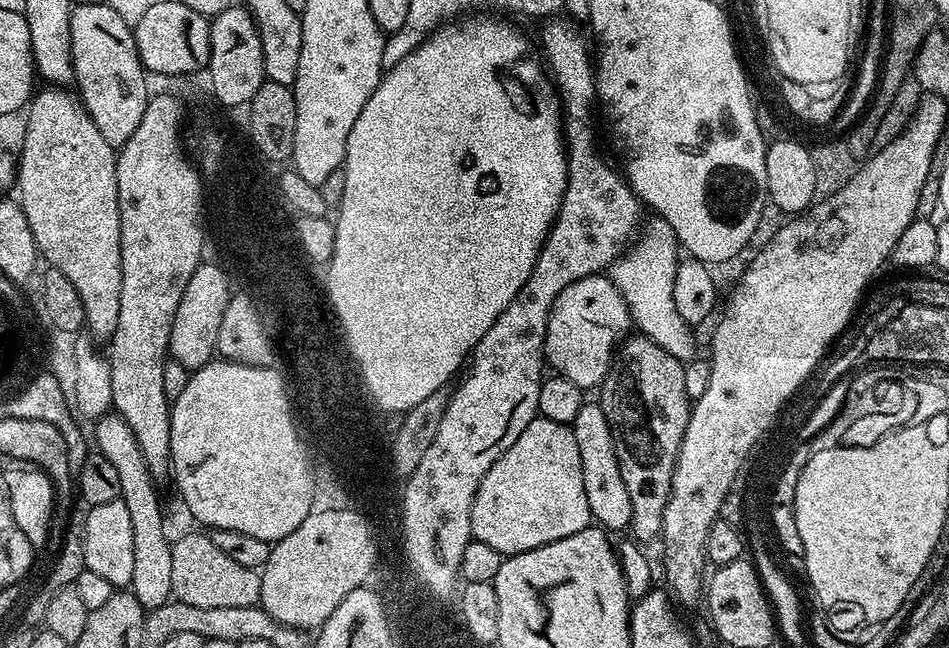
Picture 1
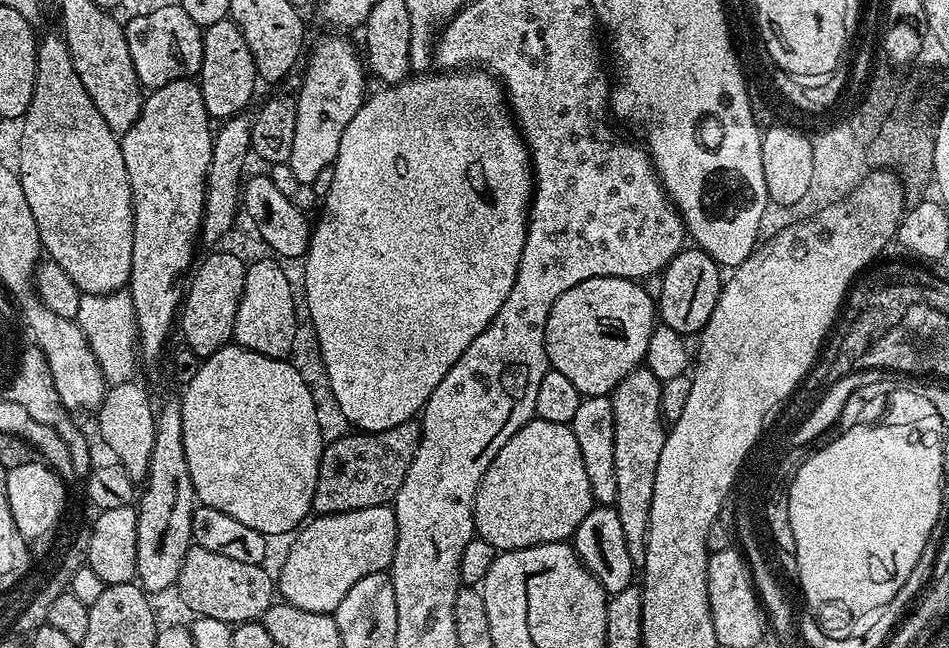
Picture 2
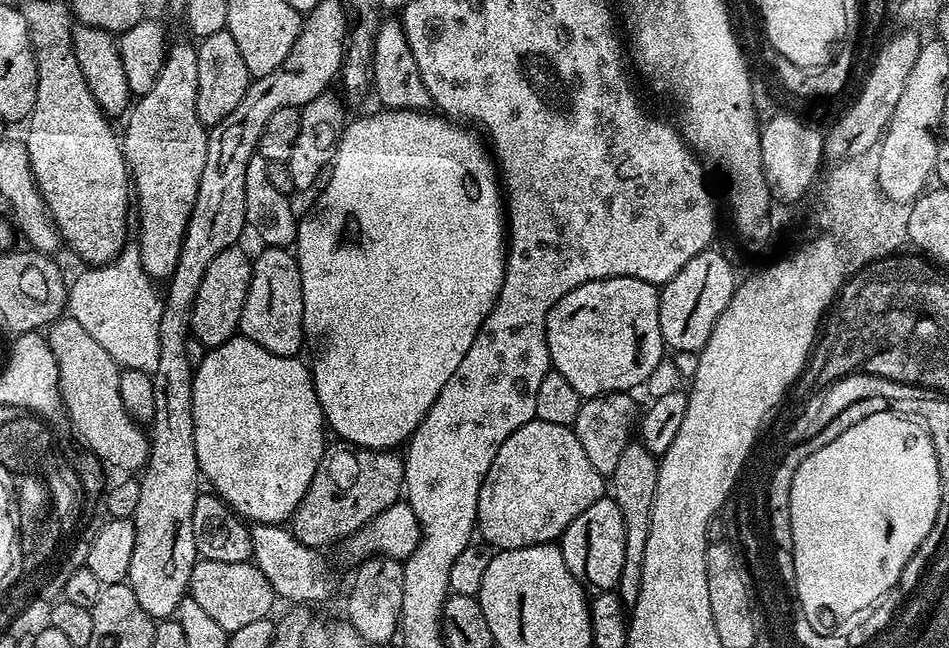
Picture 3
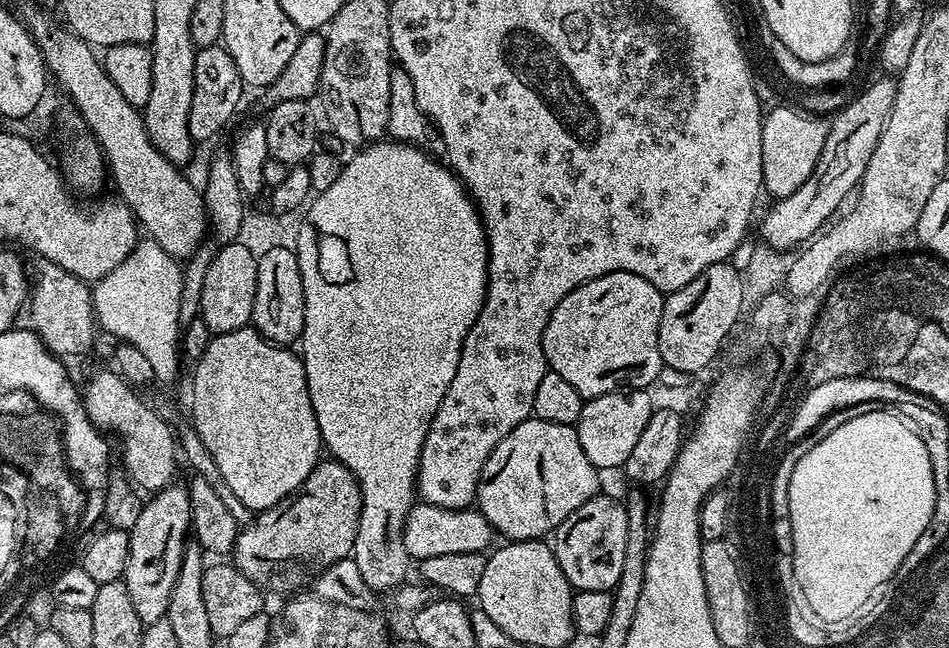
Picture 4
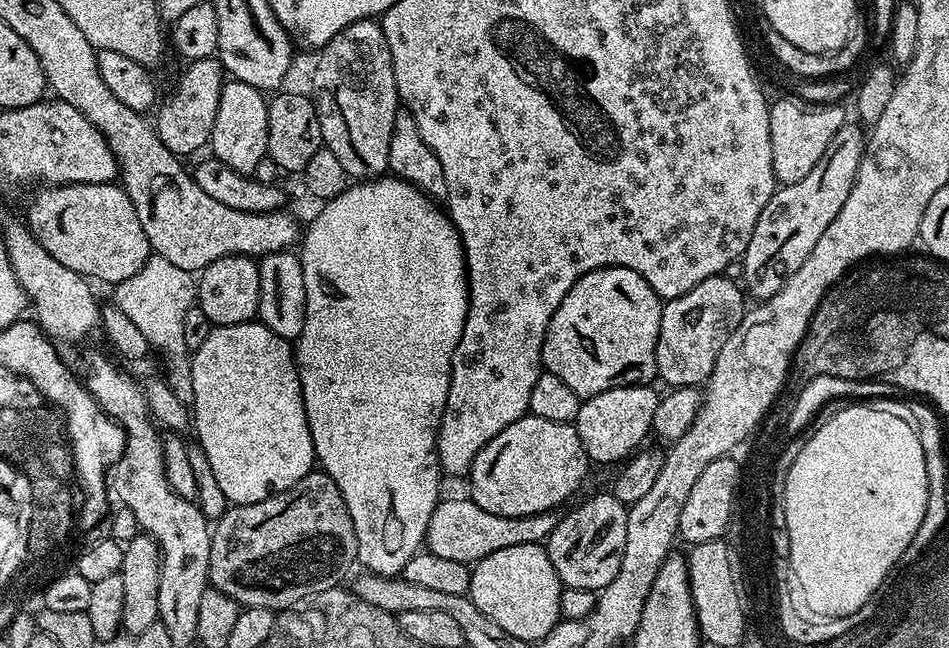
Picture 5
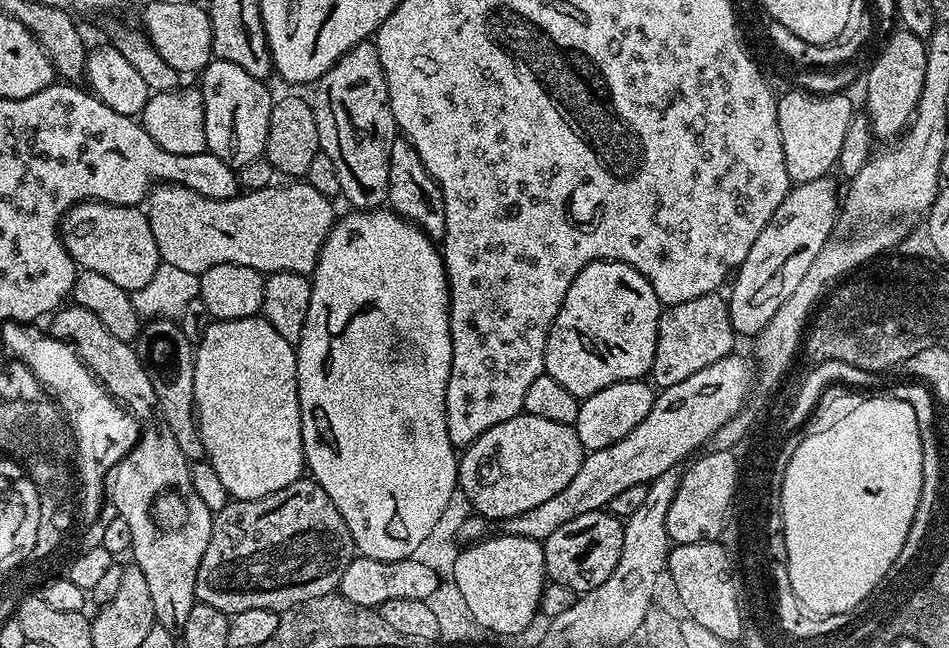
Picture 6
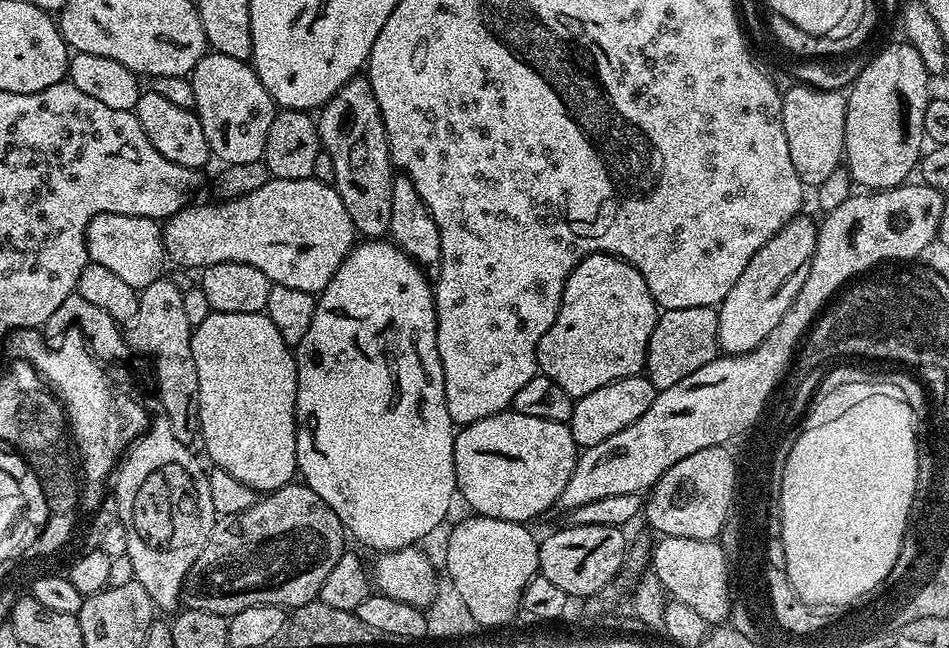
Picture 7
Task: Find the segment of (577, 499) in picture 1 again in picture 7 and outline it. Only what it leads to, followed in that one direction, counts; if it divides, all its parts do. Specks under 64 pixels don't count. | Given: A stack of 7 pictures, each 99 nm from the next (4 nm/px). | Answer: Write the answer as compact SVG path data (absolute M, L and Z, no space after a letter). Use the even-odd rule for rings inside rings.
M499 412L473 424L463 425L454 442L456 486L472 507L473 513L486 518L502 518L506 522L528 524L547 508L556 508L570 474L574 474L578 449L568 424L550 422L546 418L530 418L530 414Z

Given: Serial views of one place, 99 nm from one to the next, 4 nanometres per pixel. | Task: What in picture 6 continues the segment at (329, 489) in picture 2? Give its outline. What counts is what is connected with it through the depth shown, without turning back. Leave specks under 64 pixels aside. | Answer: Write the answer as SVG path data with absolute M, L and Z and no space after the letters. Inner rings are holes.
M301 478L290 482L290 486L282 486L282 490L274 490L274 494L266 494L257 500L232 500L221 512L213 515L210 540L207 543L206 552L202 556L201 565L198 566L196 599L206 606L214 606L214 610L222 610L229 617L234 614L242 614L242 610L258 610L259 608L282 613L310 598L318 598L336 592L340 586L342 570L346 570L346 566L350 566L355 555L357 555L356 543L346 526L346 518L342 518L342 514L338 514L338 506L334 506L334 502L330 502L330 494L326 494L326 490L322 490L322 486L317 480Z

